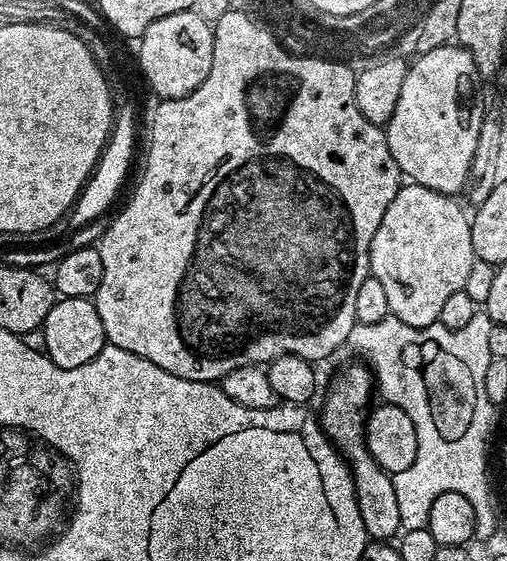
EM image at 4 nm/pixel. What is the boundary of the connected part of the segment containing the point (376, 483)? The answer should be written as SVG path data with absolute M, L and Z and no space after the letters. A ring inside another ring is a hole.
M358 363L336 374L323 400L323 413L320 411L317 419L323 433L339 449L350 467L355 480L357 510L361 510L361 522L365 522L368 537L375 542L387 542L400 535L401 513L397 510L397 490L393 490L392 473L381 470L367 449L367 417L372 403L371 392L373 396L373 372L366 363Z

